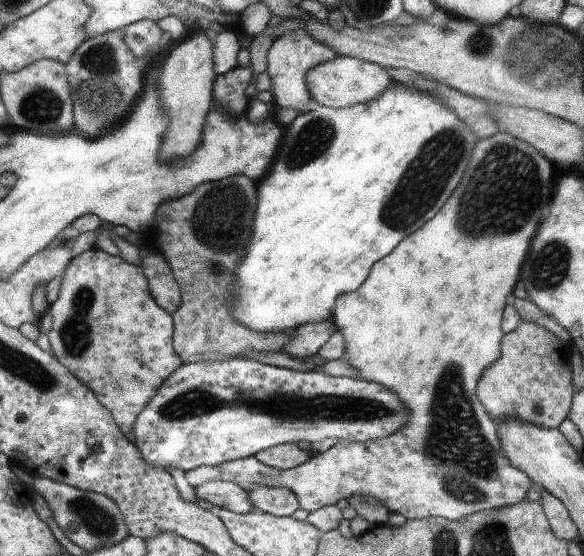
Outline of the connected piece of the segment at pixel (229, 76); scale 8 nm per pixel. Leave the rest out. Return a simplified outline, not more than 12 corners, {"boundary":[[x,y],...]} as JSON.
{"boundary":[[252,68],[221,74],[215,84],[217,105],[244,112]]}

